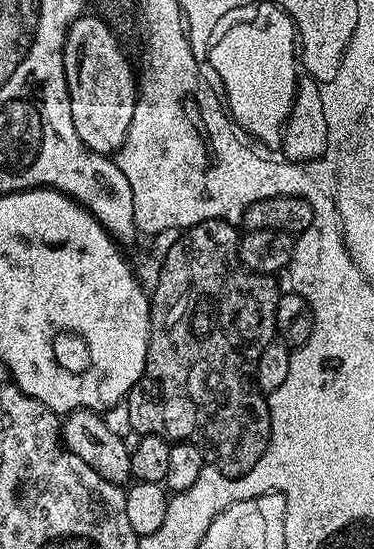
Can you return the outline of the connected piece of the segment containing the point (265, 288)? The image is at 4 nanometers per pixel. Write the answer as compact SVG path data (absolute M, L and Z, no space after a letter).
M210 219L207 222L197 222L195 226L183 229L176 244L172 245L168 254L162 258L158 266L158 283L154 286L154 294L149 295L150 299L150 343L146 353L144 372L135 386L130 389L124 399L126 406L126 418L130 426L135 430L135 435L155 434L174 442L194 442L202 449L202 454L209 465L218 469L219 474L225 474L227 478L238 478L241 474L247 474L264 456L264 452L270 443L270 403L267 395L258 389L254 373L256 364L260 360L260 352L269 342L275 341L276 331L276 308L280 297L278 290L279 279L273 274L257 274L247 268L238 255L238 240L240 237L235 223L225 222L222 219Z

